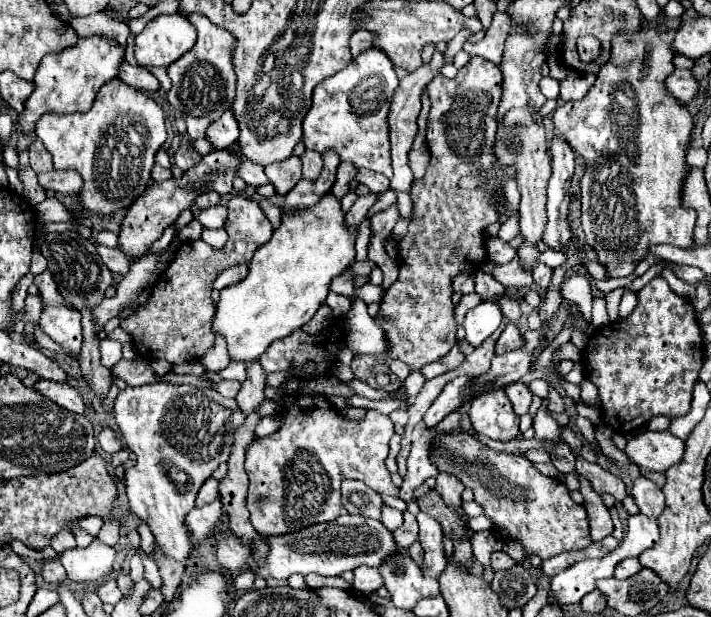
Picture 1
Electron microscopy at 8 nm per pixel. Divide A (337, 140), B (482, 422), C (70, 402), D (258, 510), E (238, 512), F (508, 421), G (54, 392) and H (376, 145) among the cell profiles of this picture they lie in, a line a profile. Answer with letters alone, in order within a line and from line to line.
A H
B F
C G
D
E

